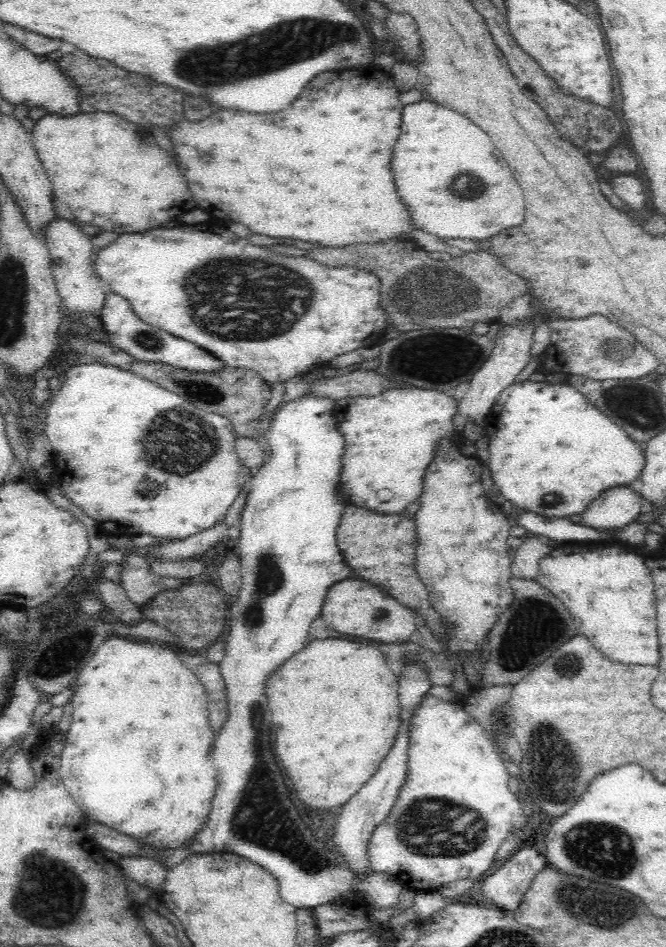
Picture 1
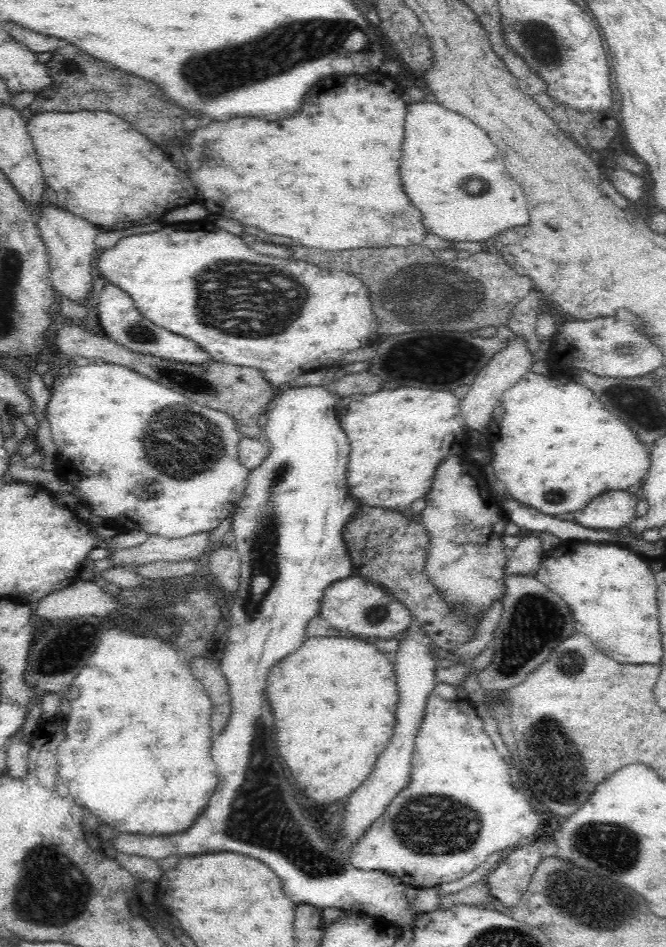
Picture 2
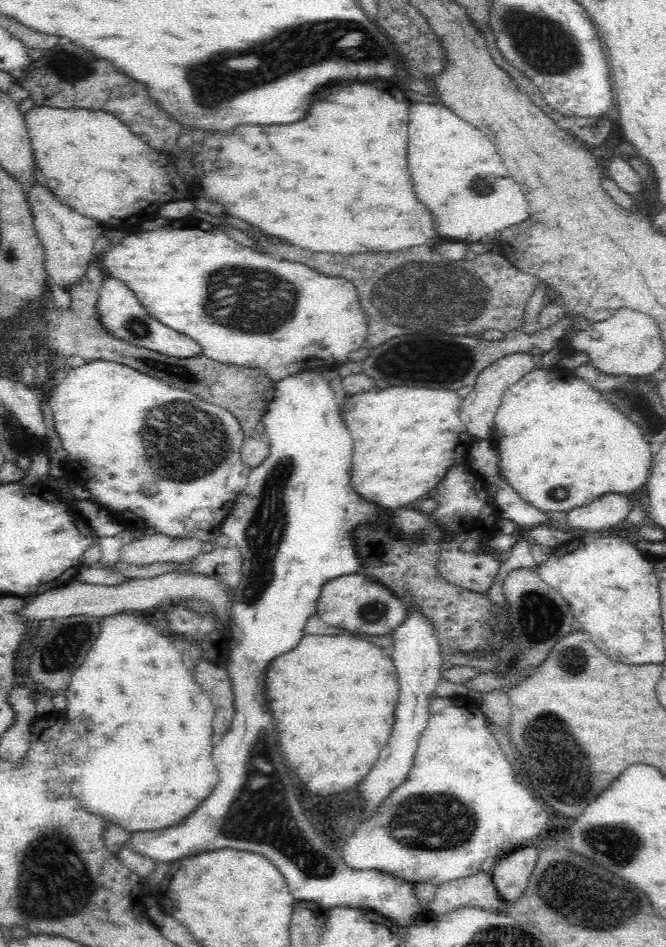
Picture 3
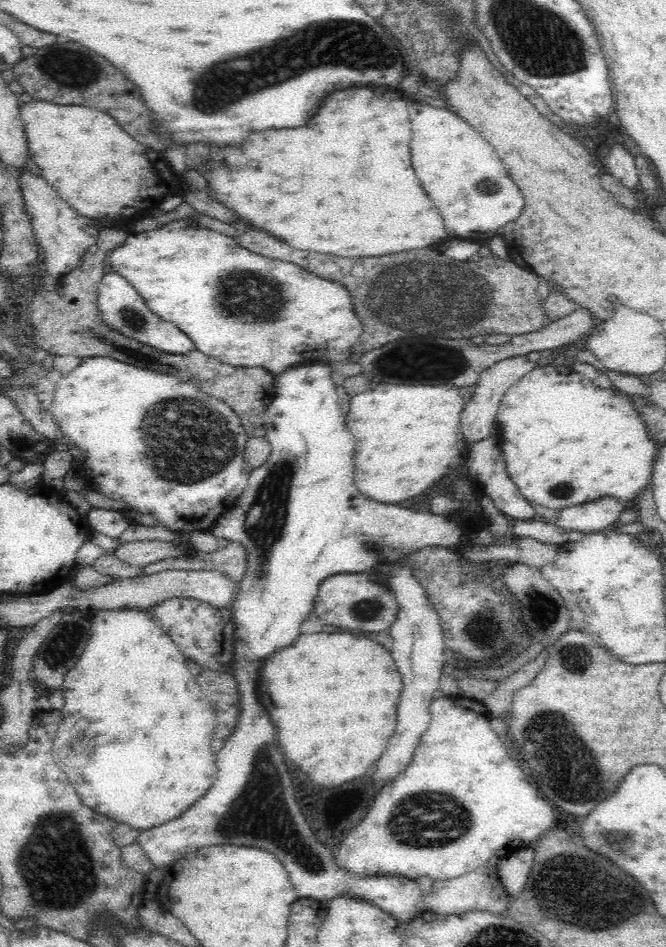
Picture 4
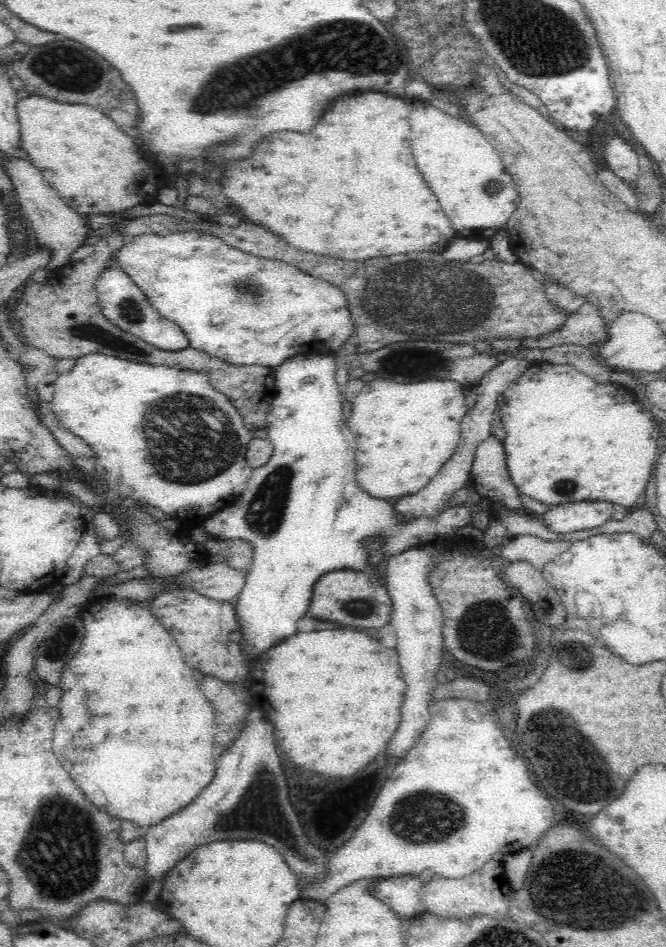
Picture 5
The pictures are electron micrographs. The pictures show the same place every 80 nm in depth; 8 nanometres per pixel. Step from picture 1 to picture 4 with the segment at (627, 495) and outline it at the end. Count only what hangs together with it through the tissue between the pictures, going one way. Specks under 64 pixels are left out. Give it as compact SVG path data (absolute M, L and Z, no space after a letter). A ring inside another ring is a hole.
M602 498L590 504L576 504L560 508L557 517L552 519L554 525L567 530L597 533L598 530L617 524L620 512L624 506L616 498Z

